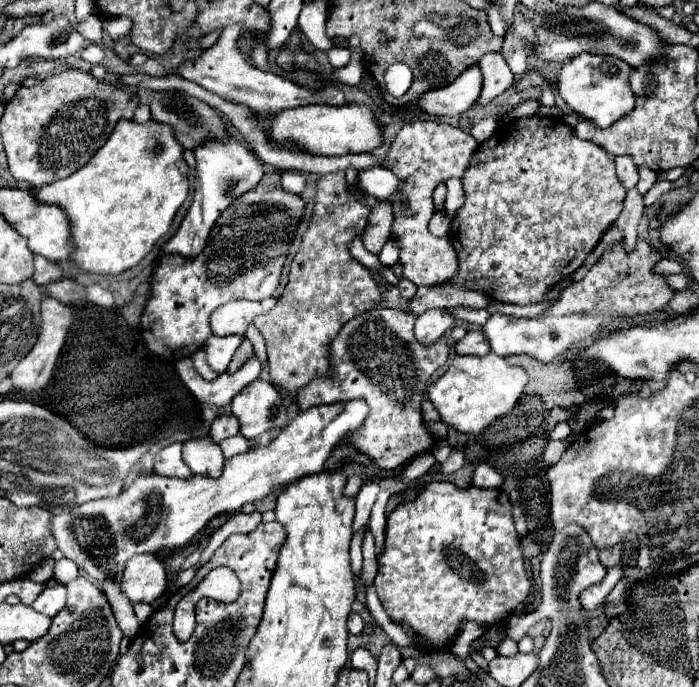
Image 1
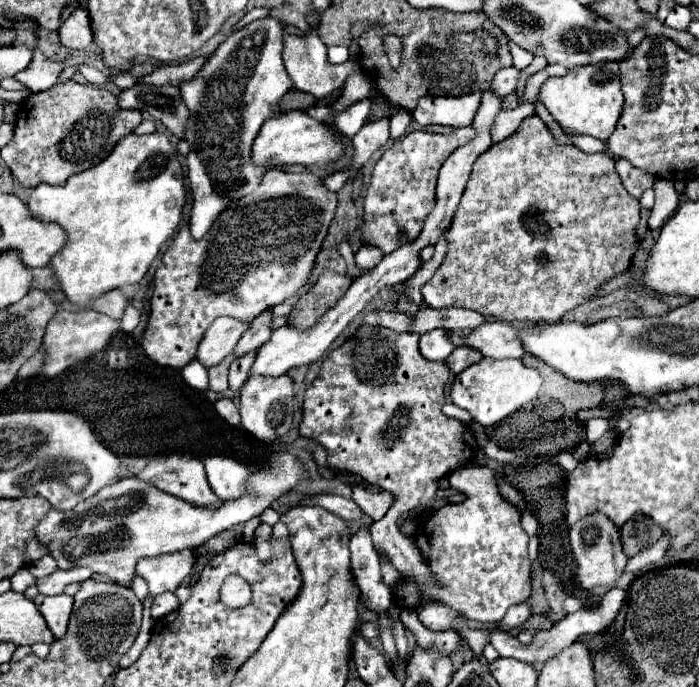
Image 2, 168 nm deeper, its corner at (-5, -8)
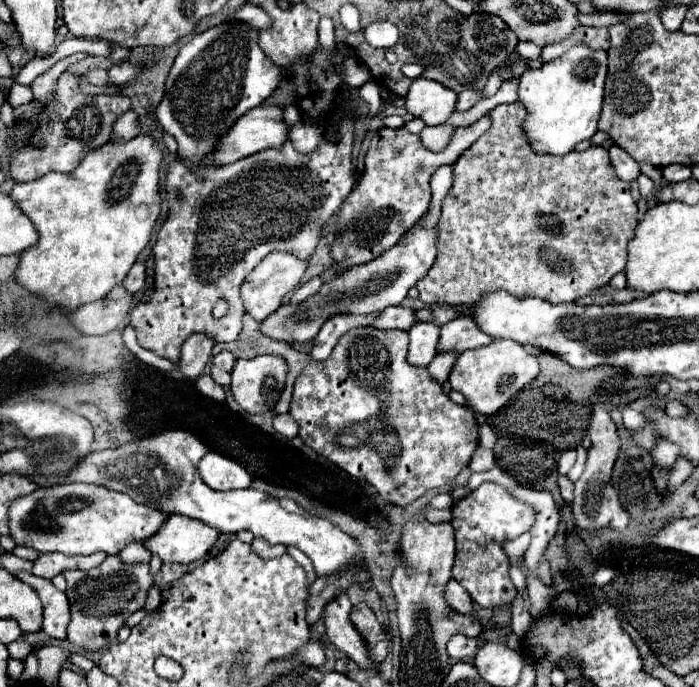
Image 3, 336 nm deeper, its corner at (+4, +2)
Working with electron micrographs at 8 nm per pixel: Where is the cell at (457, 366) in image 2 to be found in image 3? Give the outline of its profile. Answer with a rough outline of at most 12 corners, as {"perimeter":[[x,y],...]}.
{"perimeter":[[440,352],[428,364],[436,382],[450,376],[458,352]]}

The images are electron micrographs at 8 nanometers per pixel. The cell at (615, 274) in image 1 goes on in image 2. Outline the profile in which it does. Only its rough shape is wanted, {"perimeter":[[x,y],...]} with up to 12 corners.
{"perimeter":[[489,320],[465,336],[487,358],[523,358],[511,324]]}

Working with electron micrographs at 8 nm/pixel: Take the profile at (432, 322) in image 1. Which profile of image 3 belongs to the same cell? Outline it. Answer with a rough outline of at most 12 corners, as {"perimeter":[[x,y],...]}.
{"perimeter":[[416,322],[408,362],[428,366],[438,352],[438,326]]}

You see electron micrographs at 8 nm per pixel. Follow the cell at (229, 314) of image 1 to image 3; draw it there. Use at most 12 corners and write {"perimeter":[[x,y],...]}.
{"perimeter":[[192,334],[182,344],[180,372],[198,378],[216,340]]}

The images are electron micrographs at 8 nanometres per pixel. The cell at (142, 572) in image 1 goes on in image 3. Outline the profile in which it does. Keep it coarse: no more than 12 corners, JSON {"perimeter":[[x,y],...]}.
{"perimeter":[[176,514],[144,546],[162,564],[190,564],[218,534]]}

